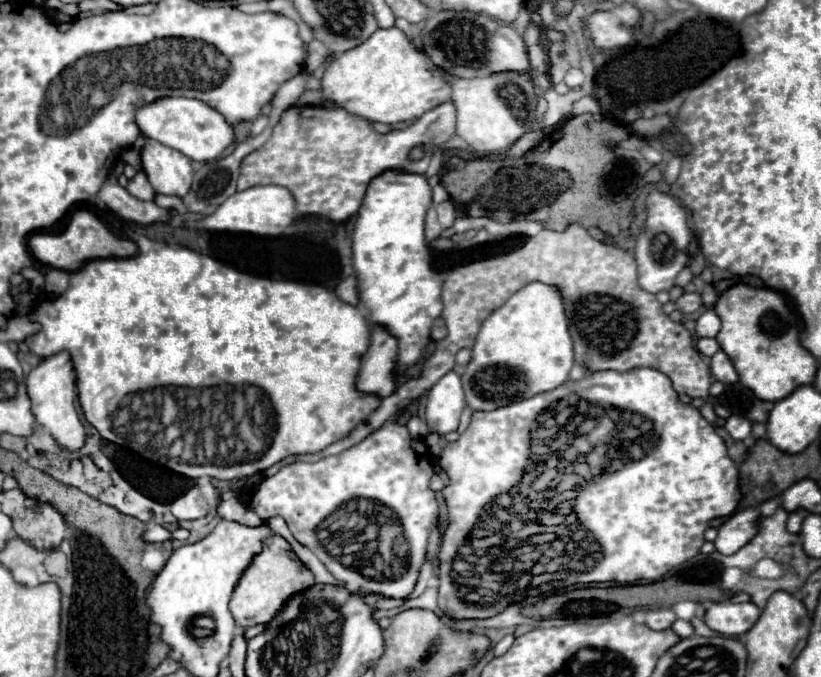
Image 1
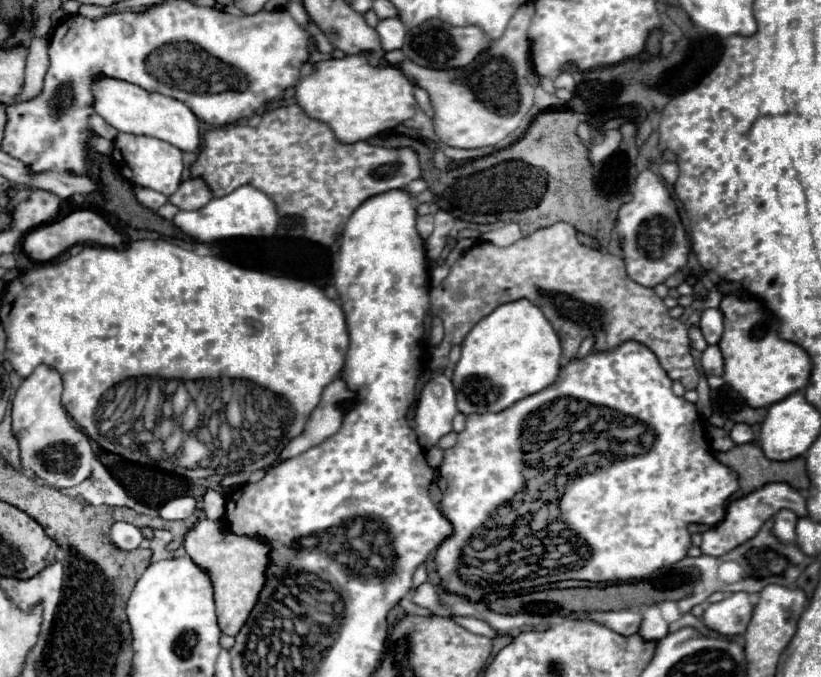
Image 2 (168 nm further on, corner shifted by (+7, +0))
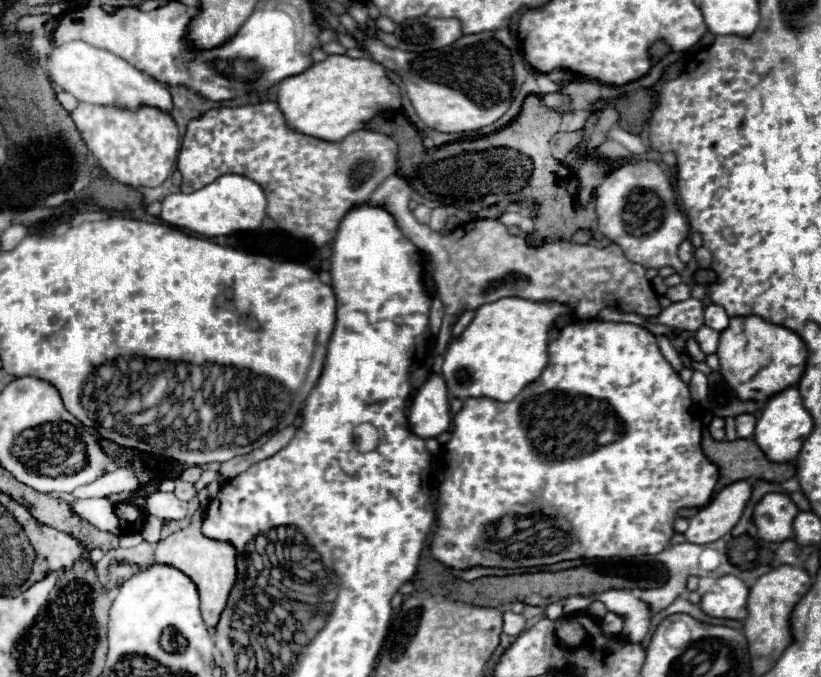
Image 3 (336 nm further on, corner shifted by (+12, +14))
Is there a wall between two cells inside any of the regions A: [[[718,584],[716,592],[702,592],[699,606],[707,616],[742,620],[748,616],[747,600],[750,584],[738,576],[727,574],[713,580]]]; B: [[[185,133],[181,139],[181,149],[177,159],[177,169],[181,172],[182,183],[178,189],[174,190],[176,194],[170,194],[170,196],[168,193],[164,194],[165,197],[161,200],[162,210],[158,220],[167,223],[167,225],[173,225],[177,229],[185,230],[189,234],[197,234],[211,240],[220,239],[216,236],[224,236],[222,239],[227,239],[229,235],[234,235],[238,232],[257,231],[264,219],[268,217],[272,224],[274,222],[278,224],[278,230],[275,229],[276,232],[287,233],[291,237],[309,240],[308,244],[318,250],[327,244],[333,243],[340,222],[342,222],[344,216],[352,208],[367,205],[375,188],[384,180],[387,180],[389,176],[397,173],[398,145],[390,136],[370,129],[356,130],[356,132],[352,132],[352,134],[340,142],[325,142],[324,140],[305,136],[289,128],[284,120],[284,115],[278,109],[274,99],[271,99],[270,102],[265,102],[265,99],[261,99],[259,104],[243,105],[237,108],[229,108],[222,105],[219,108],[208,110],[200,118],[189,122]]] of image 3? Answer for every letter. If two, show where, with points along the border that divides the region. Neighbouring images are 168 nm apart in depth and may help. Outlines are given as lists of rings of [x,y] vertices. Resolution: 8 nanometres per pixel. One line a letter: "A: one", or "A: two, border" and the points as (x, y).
A: one
B: two, border (177, 189), (184, 192), (193, 191), (225, 173), (245, 175), (263, 191), (267, 216)

